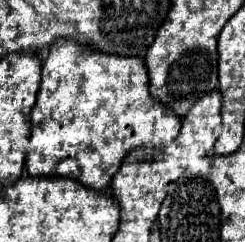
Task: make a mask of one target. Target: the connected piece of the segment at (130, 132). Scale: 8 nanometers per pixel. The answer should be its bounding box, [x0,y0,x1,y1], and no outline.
[26,41,180,191]

